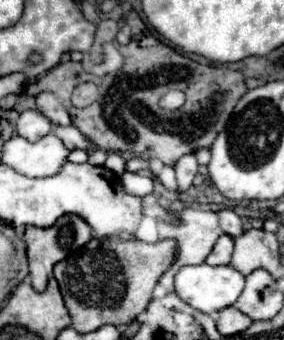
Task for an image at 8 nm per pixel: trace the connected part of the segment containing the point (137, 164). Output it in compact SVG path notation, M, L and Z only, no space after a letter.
M128 157L126 171L138 173L140 169L148 169L148 165L150 165L150 159L146 159L146 157Z

